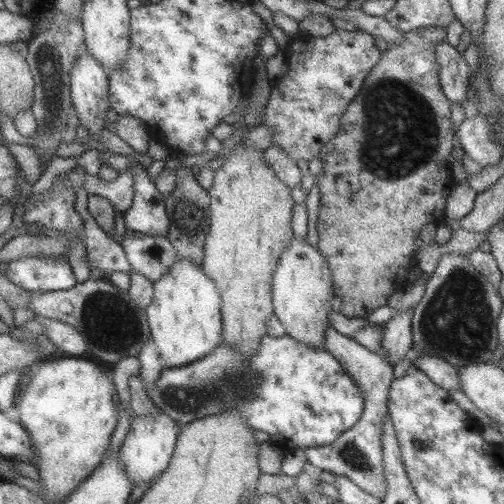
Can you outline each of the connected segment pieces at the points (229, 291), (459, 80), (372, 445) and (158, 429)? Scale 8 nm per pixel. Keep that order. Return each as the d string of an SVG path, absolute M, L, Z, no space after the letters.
M245 146L224 161L216 170L210 193L210 228L205 238L203 271L216 283L220 293L223 322L222 343L239 350L251 358L260 348L263 336L267 335L267 322L273 315L272 283L274 271L284 253L284 248L293 239L291 218L295 205L291 188L282 183L267 165L262 150Z
M446 41L436 46L436 60L440 66L439 81L451 106L455 107L456 103L465 104L472 73L466 59Z
M330 324L325 330L325 348L352 377L364 399L364 412L360 420L343 432L332 444L304 449L307 463L336 476L346 476L358 488L382 501L386 497L384 462L382 462L383 420L387 415L388 397L393 381L393 366L378 354L371 352L349 336L340 334Z
M159 408L153 410L148 416L136 416L122 446L119 448L120 463L122 463L124 471L130 476L132 485L140 486L156 478L156 476L159 477L166 471L174 454L181 426L180 423L172 420L172 417L164 414Z

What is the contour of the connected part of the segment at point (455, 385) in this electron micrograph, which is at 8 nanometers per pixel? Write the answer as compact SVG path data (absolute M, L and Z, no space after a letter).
M421 354L417 358L419 370L427 374L434 384L440 388L452 392L452 390L460 389L460 375L457 367L452 366L439 356L433 354Z

